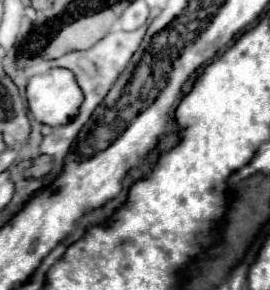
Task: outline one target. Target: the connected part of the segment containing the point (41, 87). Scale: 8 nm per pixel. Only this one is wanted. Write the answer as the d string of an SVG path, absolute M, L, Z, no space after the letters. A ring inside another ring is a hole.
M52 68L46 74L32 76L26 86L26 98L34 120L48 126L68 124L84 102L76 76L66 68Z

